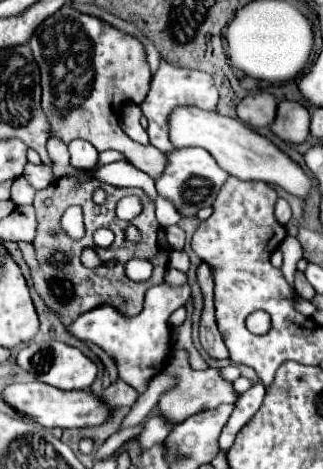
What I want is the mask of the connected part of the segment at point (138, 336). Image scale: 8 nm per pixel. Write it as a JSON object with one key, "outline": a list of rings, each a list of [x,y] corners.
{"outline":[[[162,282],[158,286],[148,288],[144,298],[144,308],[138,316],[122,316],[114,306],[104,304],[102,308],[94,308],[90,312],[84,312],[76,322],[70,324],[70,334],[74,334],[78,340],[88,340],[98,344],[114,362],[118,368],[118,376],[128,382],[138,394],[142,394],[148,388],[148,382],[164,370],[166,360],[172,352],[172,330],[168,324],[168,318],[174,310],[186,304],[190,298],[190,284],[172,286],[168,282]]]}

